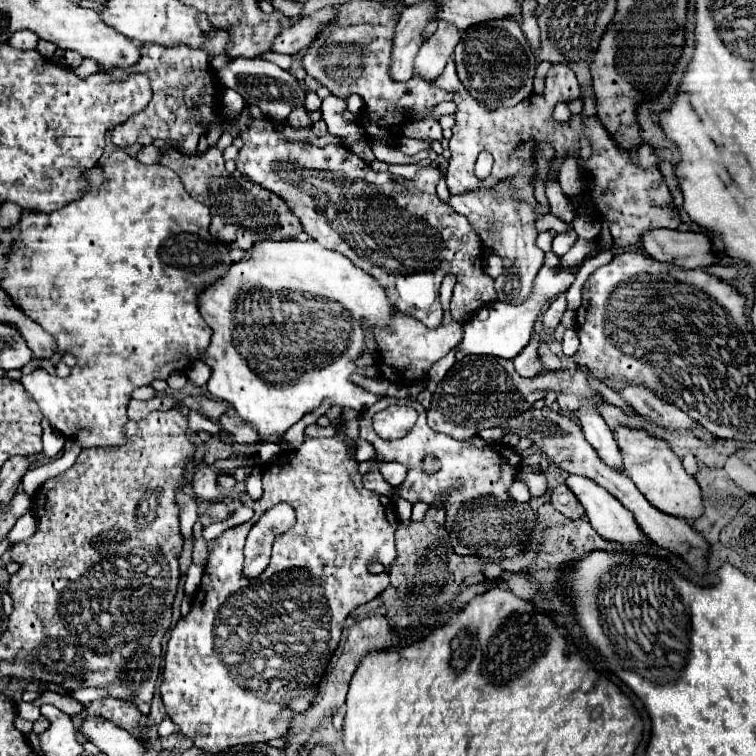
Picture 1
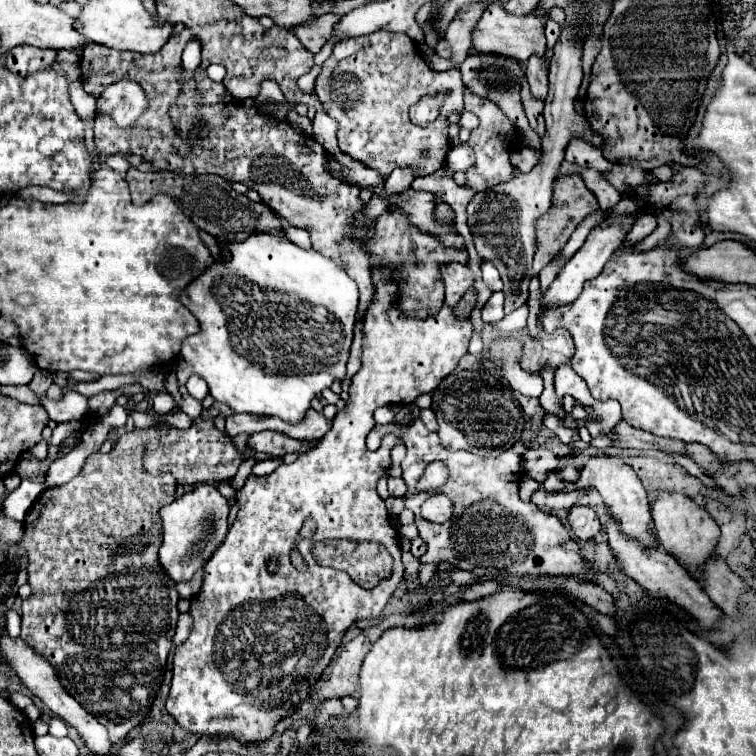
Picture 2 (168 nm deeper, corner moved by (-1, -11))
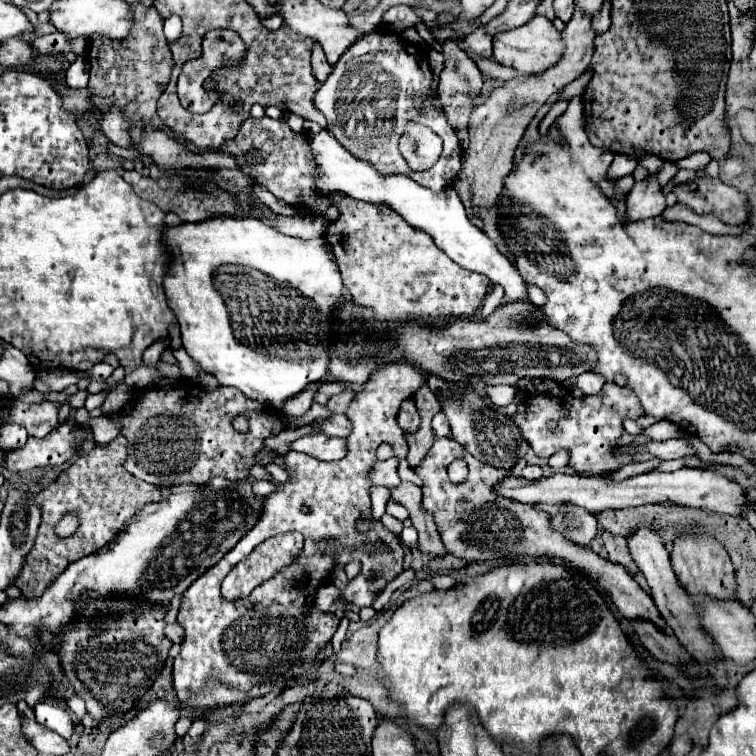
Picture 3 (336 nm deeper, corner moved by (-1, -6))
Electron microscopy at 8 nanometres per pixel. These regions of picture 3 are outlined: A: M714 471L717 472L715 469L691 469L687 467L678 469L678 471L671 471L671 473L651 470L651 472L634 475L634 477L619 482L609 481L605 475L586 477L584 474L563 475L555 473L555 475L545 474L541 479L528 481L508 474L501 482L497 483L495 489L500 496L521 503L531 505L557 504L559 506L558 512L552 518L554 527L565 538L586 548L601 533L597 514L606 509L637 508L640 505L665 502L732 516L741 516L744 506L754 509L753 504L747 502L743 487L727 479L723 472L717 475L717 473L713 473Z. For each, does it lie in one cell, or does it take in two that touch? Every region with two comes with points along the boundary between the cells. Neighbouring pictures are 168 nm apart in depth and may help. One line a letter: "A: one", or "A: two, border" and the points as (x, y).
A: two, border (559, 507), (563, 503), (569, 502), (585, 508), (596, 515)

